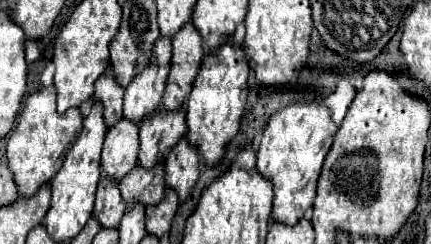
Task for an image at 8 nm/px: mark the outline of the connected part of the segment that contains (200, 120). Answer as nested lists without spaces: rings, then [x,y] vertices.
[[[233,36],[217,46],[217,50],[211,54],[207,54],[201,62],[201,68],[199,68],[199,74],[193,82],[193,90],[187,98],[187,138],[191,144],[195,144],[201,152],[201,156],[205,158],[205,162],[209,166],[213,164],[219,164],[221,158],[223,158],[223,150],[225,150],[225,144],[237,134],[239,130],[239,120],[241,116],[245,114],[245,104],[247,104],[247,78],[249,78],[249,64],[247,64],[247,54],[243,50],[243,46],[235,46],[233,42]]]

